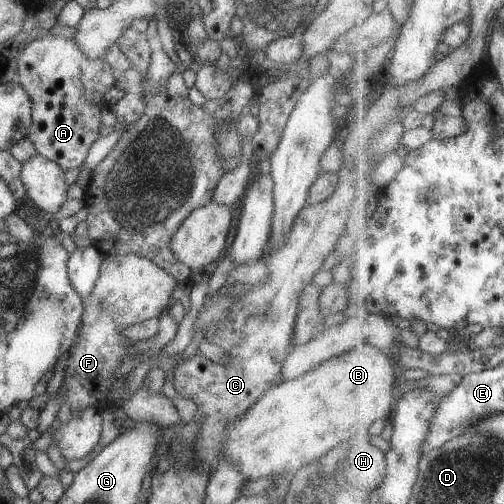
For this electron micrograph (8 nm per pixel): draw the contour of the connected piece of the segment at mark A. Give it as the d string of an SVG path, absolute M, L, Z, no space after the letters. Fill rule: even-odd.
M43 35L25 45L18 56L18 80L31 101L32 124L25 132L34 149L43 158L55 162L62 171L81 166L91 143L99 137L99 116L105 108L103 95L114 86L117 73L111 69L105 60L89 60L83 56L72 38Z

